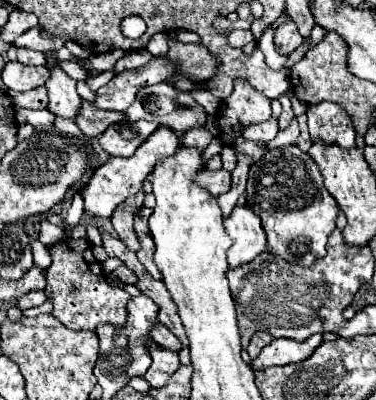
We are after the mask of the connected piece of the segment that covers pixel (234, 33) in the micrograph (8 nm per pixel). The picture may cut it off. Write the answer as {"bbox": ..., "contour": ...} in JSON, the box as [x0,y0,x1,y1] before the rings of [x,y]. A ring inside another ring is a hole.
{"bbox":[229,30,253,48],"contour":[[[231,30],[229,32],[229,42],[231,42],[231,46],[235,46],[235,48],[243,48],[247,42],[251,42],[253,40],[253,34],[251,34],[251,30]]]}

